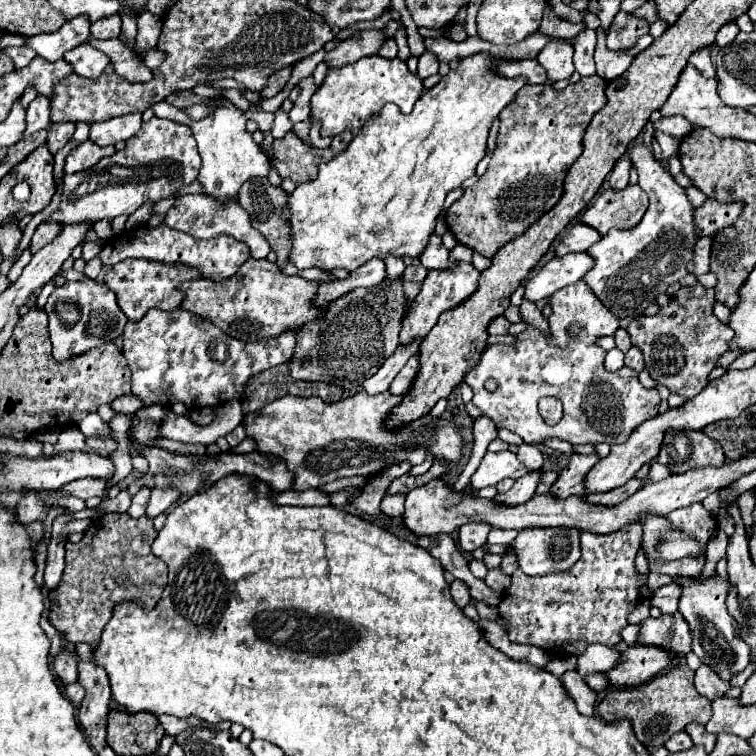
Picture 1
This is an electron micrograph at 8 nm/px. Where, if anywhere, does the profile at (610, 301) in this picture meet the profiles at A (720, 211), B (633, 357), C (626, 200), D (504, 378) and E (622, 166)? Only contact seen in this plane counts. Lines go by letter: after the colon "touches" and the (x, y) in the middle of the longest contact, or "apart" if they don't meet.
A: touches (694, 222)
B: apart
C: touches (642, 216)
D: touches (601, 301)
E: touches (630, 160)

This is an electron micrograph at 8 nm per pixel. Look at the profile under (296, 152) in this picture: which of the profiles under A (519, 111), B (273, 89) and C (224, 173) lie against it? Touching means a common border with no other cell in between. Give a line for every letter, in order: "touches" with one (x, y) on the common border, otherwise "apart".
A: apart
B: apart
C: touches (266, 156)

